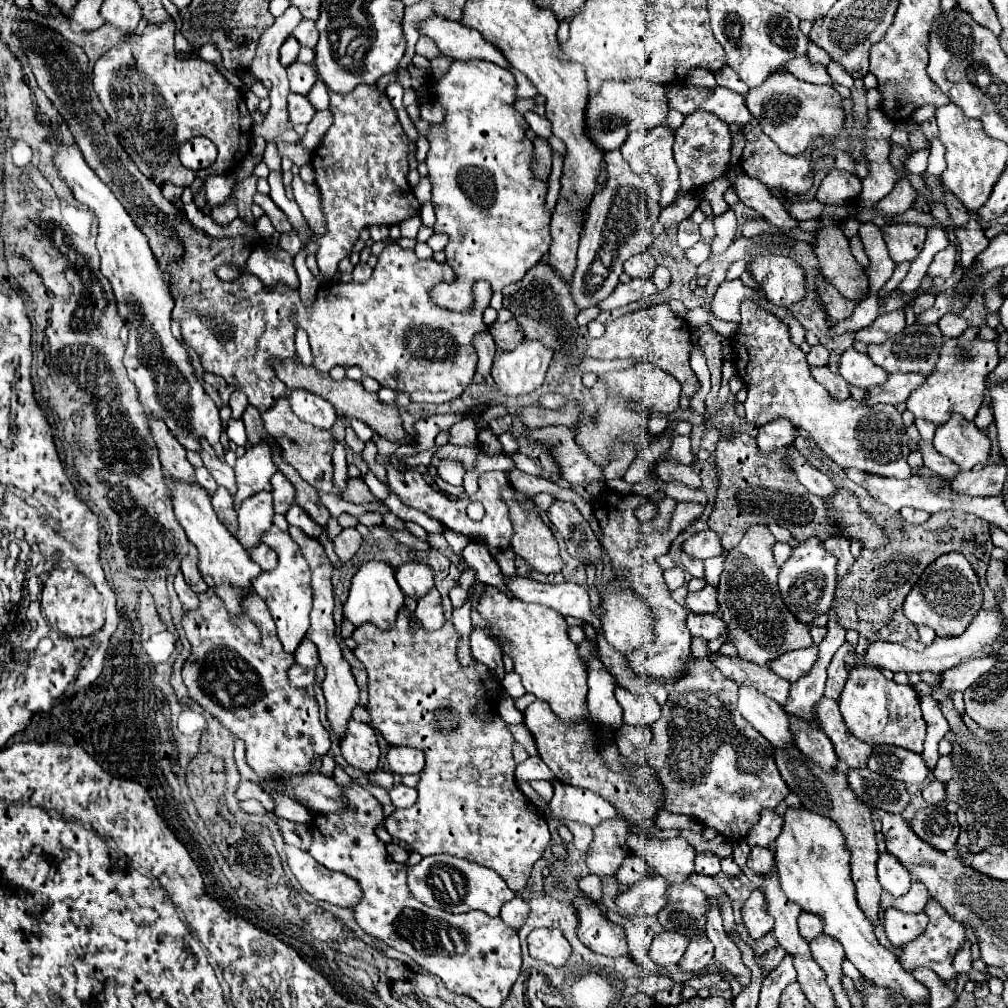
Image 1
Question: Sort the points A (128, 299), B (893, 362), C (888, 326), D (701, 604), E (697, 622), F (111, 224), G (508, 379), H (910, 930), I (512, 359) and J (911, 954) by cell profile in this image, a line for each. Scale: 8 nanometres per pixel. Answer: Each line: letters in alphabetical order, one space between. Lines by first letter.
A F
B
C
D
E
G I
H
J

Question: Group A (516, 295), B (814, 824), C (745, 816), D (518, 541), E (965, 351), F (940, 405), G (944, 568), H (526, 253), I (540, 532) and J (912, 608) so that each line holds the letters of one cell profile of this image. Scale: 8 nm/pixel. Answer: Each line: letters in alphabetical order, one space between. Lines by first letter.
A
B
C
D I
E F
G J
H

